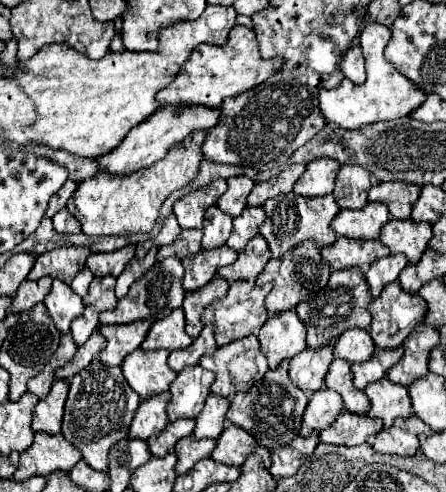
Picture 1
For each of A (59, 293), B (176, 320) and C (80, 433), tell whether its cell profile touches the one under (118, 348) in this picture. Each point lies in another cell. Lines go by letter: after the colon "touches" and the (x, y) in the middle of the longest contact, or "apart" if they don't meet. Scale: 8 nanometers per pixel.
A: apart
B: touches (146, 335)
C: touches (106, 364)

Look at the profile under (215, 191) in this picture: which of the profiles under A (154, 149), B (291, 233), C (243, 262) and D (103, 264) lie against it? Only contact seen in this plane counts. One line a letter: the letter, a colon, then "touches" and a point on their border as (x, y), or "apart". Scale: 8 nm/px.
A: apart
B: apart
C: apart
D: apart

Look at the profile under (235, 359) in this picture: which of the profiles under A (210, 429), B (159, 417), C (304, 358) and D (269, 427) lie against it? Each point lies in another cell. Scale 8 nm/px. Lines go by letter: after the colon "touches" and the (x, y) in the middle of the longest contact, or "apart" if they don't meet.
A: touches (219, 396)
B: apart
C: apart
D: touches (243, 391)

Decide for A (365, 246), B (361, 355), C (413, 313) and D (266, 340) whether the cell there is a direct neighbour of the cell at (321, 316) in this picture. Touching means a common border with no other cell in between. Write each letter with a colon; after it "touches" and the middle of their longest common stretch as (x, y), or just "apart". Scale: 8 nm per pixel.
A: touches (350, 267)
B: touches (349, 329)
C: touches (370, 313)
D: touches (303, 324)

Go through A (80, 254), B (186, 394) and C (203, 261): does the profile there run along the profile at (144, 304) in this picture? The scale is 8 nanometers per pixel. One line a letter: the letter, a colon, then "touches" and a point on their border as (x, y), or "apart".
A: apart
B: apart
C: touches (183, 277)

